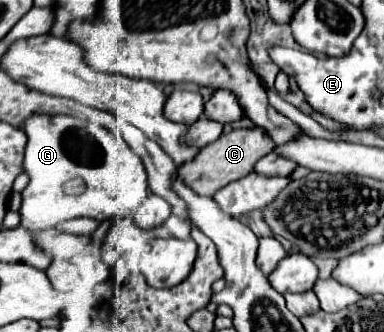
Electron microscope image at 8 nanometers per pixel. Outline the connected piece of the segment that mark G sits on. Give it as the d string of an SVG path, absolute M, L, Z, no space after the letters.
M33 114L21 130L27 134L23 168L31 178L19 210L23 228L39 232L81 216L99 222L111 216L127 216L149 196L141 158L109 128L65 114Z

